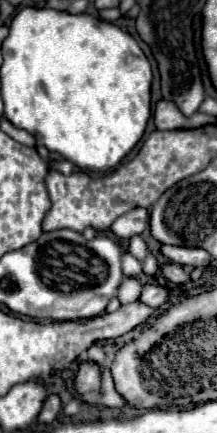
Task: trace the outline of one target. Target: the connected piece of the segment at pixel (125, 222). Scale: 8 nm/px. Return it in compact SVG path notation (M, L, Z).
M136 207L126 215L118 217L112 225L112 231L120 239L130 239L134 235L142 235L146 225L148 225L148 211L144 207Z

